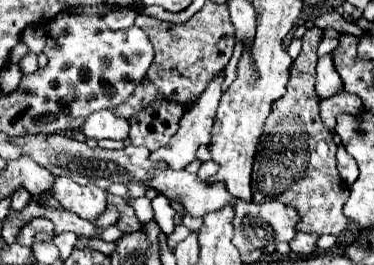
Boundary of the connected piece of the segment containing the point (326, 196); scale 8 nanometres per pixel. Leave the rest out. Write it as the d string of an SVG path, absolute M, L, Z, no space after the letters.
M311 29L303 35L301 55L293 61L287 93L271 107L271 115L265 123L259 149L253 161L251 187L253 201L279 201L291 205L299 213L297 229L305 233L339 235L349 219L343 213L343 205L349 199L349 187L341 179L335 165L337 145L333 135L325 129L319 117L319 97L315 91L315 65L317 45L321 41L321 29Z

